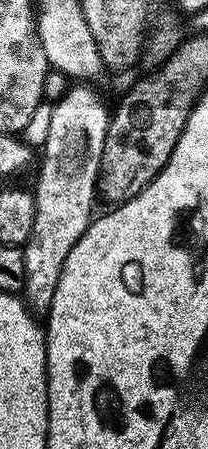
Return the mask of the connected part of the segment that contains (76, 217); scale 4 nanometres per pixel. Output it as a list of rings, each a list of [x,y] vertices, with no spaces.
[[[79,84],[60,97],[53,107],[49,140],[43,149],[45,158],[34,189],[37,218],[30,241],[23,248],[26,266],[23,296],[32,313],[41,318],[50,315],[65,262],[95,218],[93,210],[95,200],[99,198],[101,180],[100,160],[110,128],[111,112],[93,89]]]

